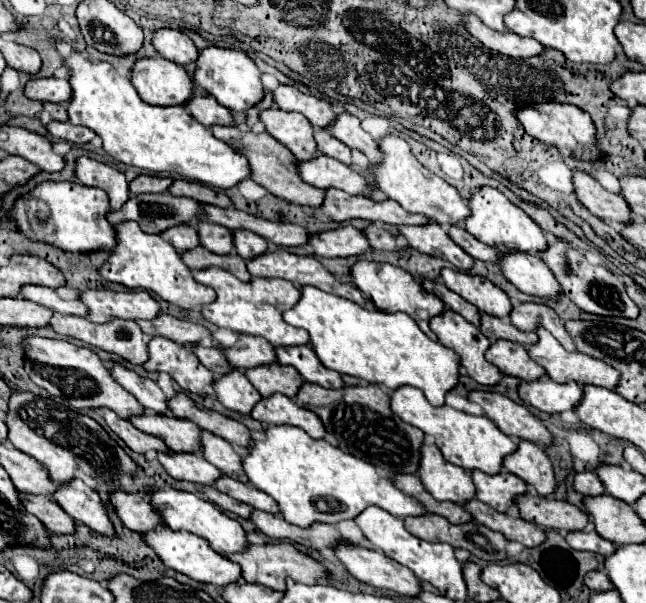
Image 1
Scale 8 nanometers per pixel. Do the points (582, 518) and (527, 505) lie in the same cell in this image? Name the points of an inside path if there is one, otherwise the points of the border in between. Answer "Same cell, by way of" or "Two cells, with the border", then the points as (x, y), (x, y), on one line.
Same cell, by way of (573, 511), (541, 510)

